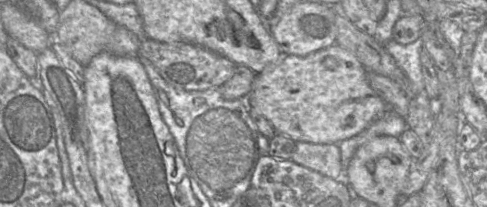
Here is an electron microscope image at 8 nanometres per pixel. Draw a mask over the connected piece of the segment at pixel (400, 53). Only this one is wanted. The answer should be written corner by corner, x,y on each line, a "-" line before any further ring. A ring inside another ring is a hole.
421,36
406,45
399,44
393,39
382,45
406,75
412,87
412,92
423,93
424,82
420,63
420,53
423,46

